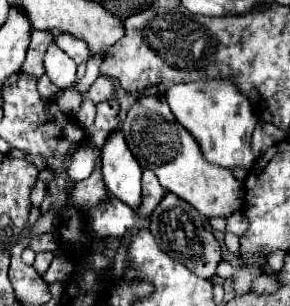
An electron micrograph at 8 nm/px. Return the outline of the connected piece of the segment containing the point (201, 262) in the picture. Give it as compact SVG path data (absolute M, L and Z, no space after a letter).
M165 194L165 198L153 210L151 234L155 236L155 242L159 242L159 248L165 254L175 258L177 262L183 262L199 278L209 280L215 274L215 270L221 262L219 242L213 238L213 234L209 230L205 230L203 216L193 206L187 206L187 202L183 202L181 198L175 198L175 194Z

